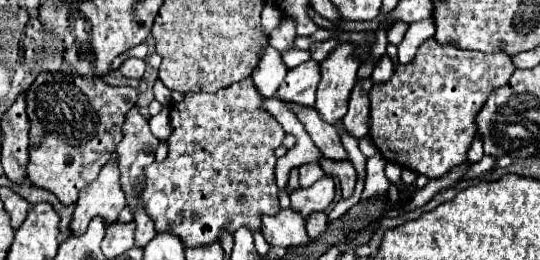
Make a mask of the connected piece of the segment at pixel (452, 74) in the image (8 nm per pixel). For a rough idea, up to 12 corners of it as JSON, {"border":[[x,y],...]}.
{"border":[[430,38],[372,86],[388,162],[442,178],[516,68]]}

